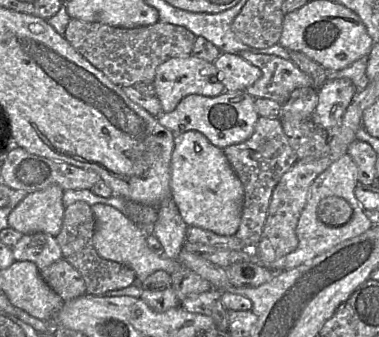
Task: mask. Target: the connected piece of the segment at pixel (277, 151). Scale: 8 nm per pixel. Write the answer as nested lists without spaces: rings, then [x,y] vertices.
[[[259,116],[253,134],[244,142],[222,149],[244,189],[241,222],[235,236],[246,247],[256,247],[265,225],[271,196],[281,177],[297,162],[279,119]]]

